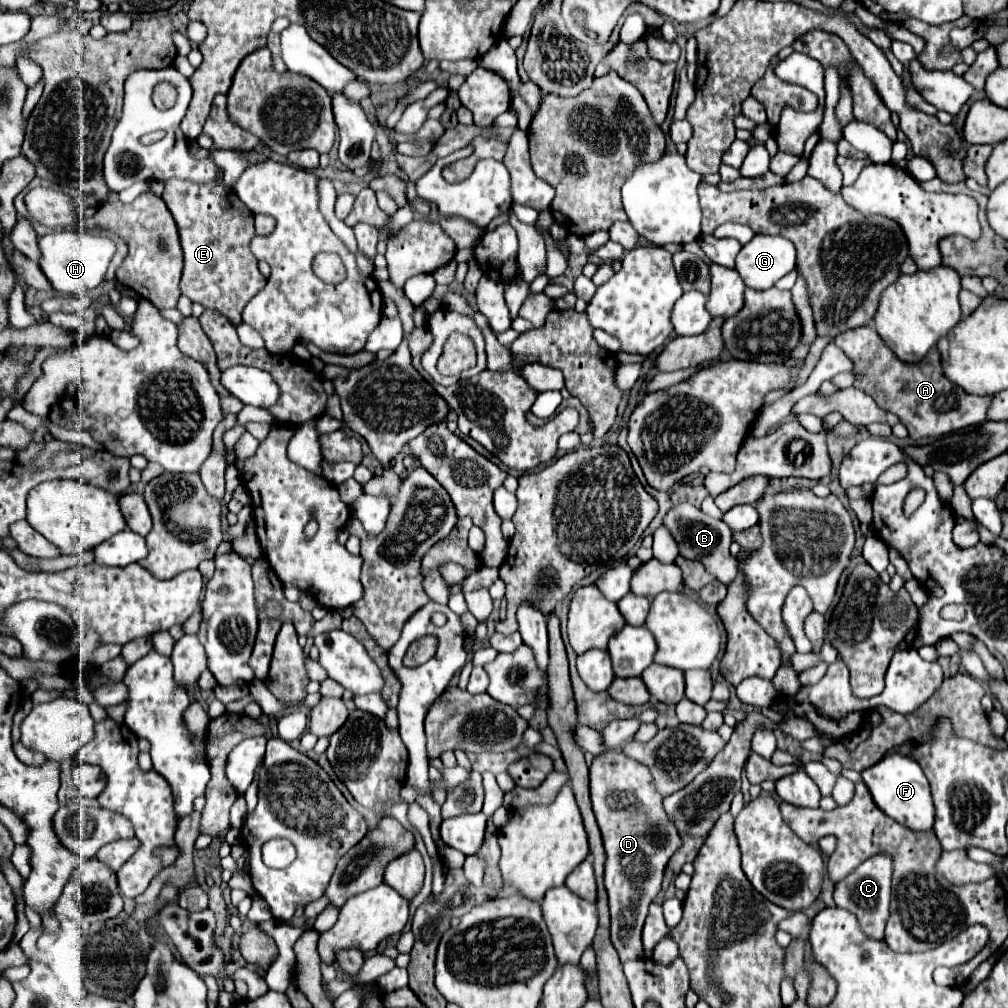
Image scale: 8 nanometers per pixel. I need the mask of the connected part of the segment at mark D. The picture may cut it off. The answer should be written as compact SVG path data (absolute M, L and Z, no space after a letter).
M605 752L593 758L589 778L593 812L607 852L605 888L611 908L611 940L621 960L635 960L643 956L641 930L647 908L661 890L663 870L681 838L673 822L663 814L663 796L655 794L653 778L643 764L621 752Z

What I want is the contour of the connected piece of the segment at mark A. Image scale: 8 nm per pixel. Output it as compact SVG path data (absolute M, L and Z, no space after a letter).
M859 326L839 334L833 340L853 362L853 376L855 388L869 394L879 408L889 410L899 416L901 424L909 430L909 438L935 438L965 426L983 424L987 420L987 406L991 398L987 396L971 396L963 392L963 388L955 386L951 380L945 378L939 352L931 348L927 356L917 362L909 364L899 360L879 338L879 334L871 326Z

